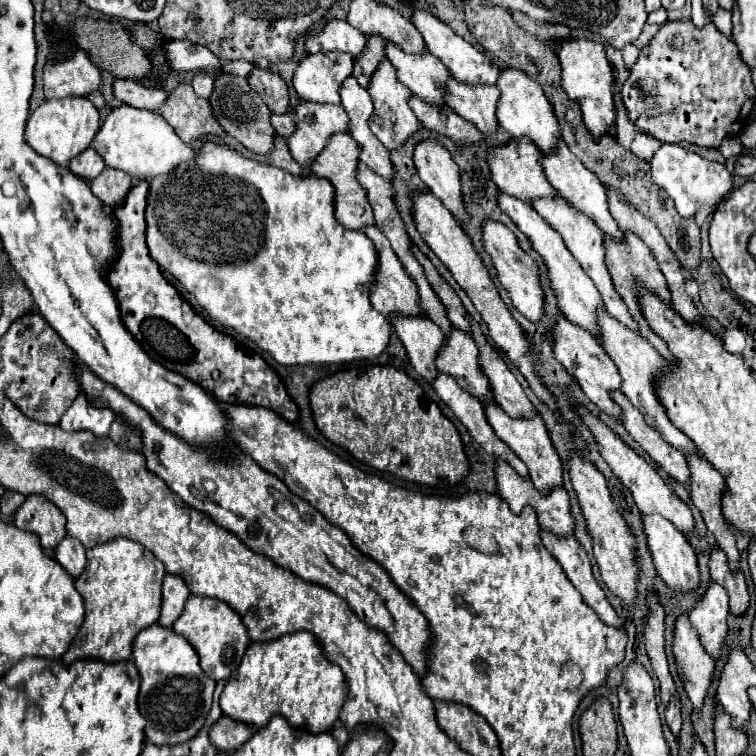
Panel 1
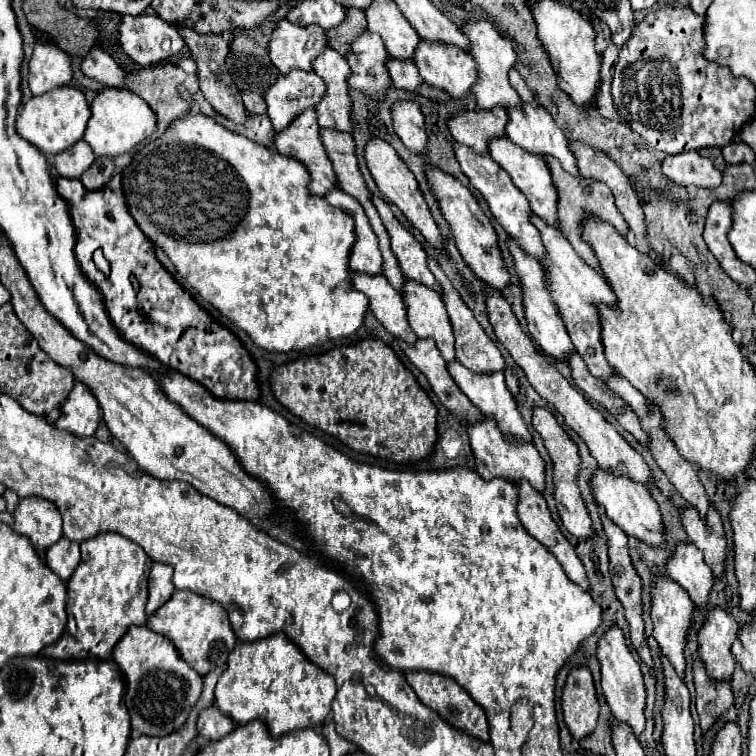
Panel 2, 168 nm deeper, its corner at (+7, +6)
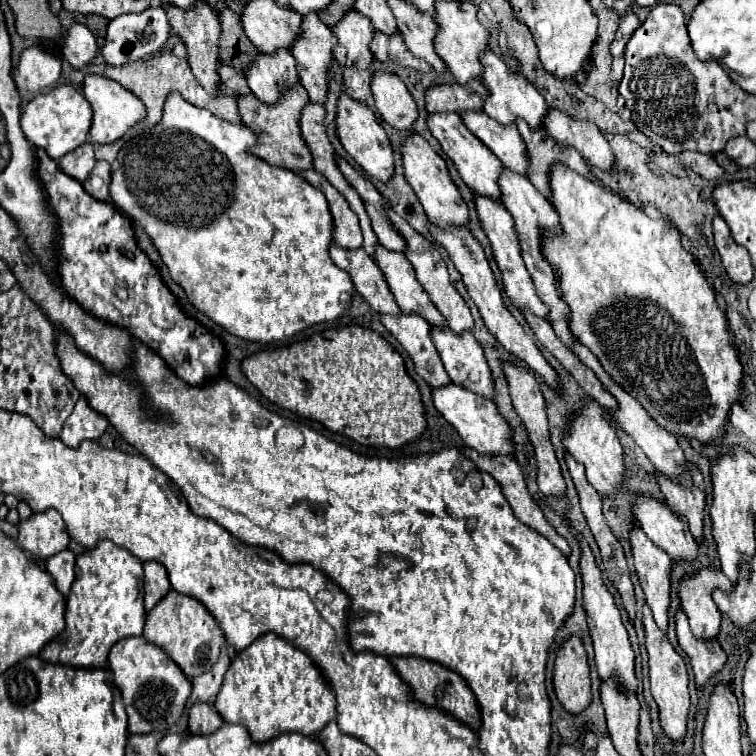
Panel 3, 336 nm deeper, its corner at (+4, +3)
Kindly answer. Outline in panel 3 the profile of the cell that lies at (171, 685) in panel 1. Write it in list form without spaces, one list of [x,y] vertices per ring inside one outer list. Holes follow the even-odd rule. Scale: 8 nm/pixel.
[[[126,637],[112,647],[108,655],[108,669],[122,693],[130,733],[166,733],[168,725],[178,721],[192,685],[188,685],[190,679],[184,677],[184,673],[162,649],[148,643],[144,637]]]

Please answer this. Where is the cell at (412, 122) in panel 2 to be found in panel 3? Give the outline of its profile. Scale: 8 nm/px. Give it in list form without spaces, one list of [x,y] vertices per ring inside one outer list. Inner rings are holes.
[[[380,69],[372,73],[370,87],[382,119],[396,129],[410,131],[414,127],[418,111],[402,79],[392,69]]]

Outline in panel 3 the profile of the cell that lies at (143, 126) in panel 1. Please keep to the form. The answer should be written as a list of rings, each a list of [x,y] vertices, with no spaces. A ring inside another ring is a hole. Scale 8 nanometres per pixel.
[[[86,73],[84,83],[82,83],[82,91],[94,111],[92,127],[90,127],[90,139],[94,143],[114,143],[132,125],[136,125],[140,119],[144,119],[144,107],[140,107],[140,101],[136,101],[136,95],[128,93],[128,89],[124,89],[120,83],[108,79],[104,75]]]

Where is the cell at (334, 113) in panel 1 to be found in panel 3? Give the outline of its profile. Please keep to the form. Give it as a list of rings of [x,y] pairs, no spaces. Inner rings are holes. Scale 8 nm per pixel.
[[[276,49],[274,53],[258,53],[254,63],[246,71],[248,87],[260,101],[276,101],[284,85],[300,83],[294,67],[294,57],[288,49]]]

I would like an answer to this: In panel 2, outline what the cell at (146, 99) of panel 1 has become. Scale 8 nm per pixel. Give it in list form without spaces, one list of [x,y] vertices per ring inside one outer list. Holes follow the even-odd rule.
[[[95,48],[89,56],[85,56],[81,70],[85,76],[97,80],[105,88],[125,88],[125,80],[129,78],[129,74],[121,70],[115,60],[101,48]]]

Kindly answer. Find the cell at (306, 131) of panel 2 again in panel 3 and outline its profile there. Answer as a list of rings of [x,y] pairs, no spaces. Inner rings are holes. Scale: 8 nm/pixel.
[[[302,85],[284,87],[276,103],[262,103],[254,95],[238,97],[238,111],[240,111],[242,123],[248,129],[252,129],[256,135],[256,145],[250,149],[250,153],[268,161],[270,165],[280,165],[290,171],[312,167],[312,155],[308,153],[308,145],[300,141],[300,125],[298,125],[300,109],[306,103],[308,103],[308,93],[304,91]]]

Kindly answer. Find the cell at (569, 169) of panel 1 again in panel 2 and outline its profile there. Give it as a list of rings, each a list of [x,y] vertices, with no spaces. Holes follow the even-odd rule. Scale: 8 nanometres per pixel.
[[[517,70],[513,72],[513,78],[511,78],[511,80],[513,80],[513,88],[519,90],[519,94],[521,94],[523,108],[521,108],[521,110],[507,110],[507,112],[509,112],[509,140],[511,140],[513,144],[517,144],[519,148],[523,148],[525,152],[529,152],[529,154],[533,154],[533,156],[539,156],[539,158],[543,158],[543,160],[545,160],[547,156],[553,156],[553,158],[559,160],[559,164],[561,164],[563,170],[567,170],[569,174],[581,176],[579,170],[577,170],[577,160],[575,160],[573,152],[569,150],[569,142],[567,142],[567,138],[565,138],[565,134],[561,132],[561,128],[553,122],[551,114],[549,114],[545,108],[541,108],[541,106],[533,100],[531,90],[525,86],[525,80],[519,76]]]

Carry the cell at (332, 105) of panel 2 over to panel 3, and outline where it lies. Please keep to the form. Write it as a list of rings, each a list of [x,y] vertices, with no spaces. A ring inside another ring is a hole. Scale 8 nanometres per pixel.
[[[316,13],[302,17],[302,33],[290,45],[300,83],[308,91],[310,99],[320,105],[326,101],[332,45],[336,45],[336,37],[332,37],[332,31]]]

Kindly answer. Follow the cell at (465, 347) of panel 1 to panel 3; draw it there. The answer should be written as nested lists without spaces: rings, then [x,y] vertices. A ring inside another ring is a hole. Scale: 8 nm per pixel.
[[[376,243],[374,261],[384,273],[394,301],[398,303],[402,313],[422,313],[422,317],[430,321],[430,325],[446,325],[446,319],[432,305],[428,293],[424,293],[422,285],[416,281],[416,273],[402,253],[388,251],[384,245]]]

